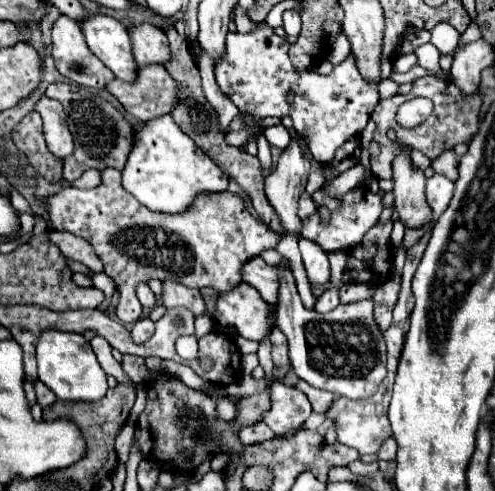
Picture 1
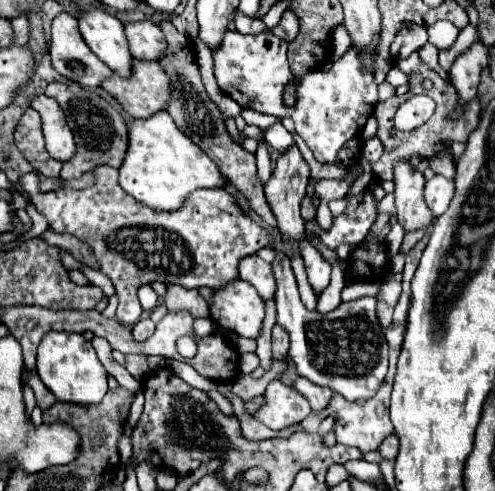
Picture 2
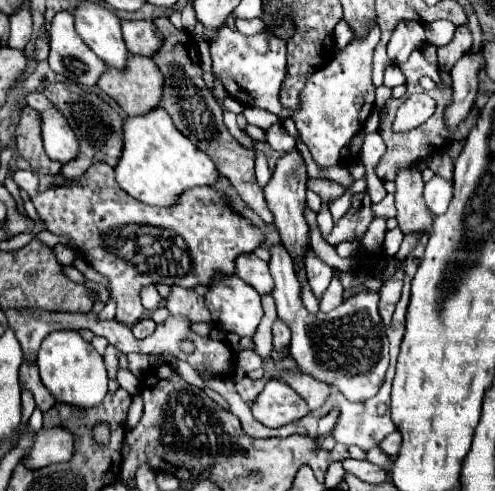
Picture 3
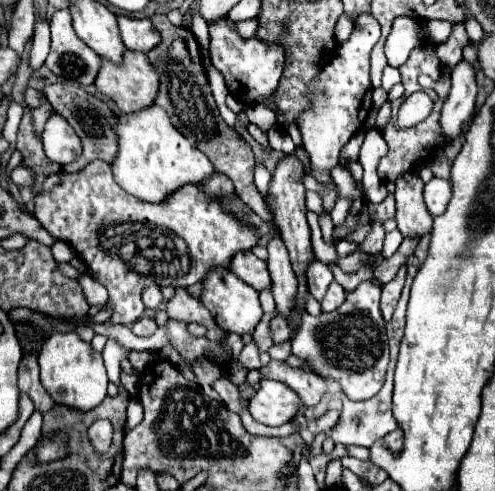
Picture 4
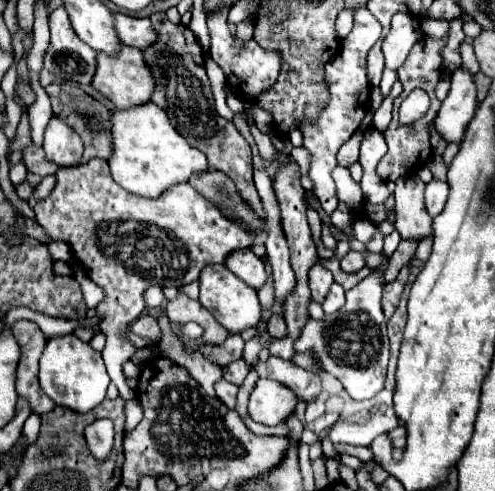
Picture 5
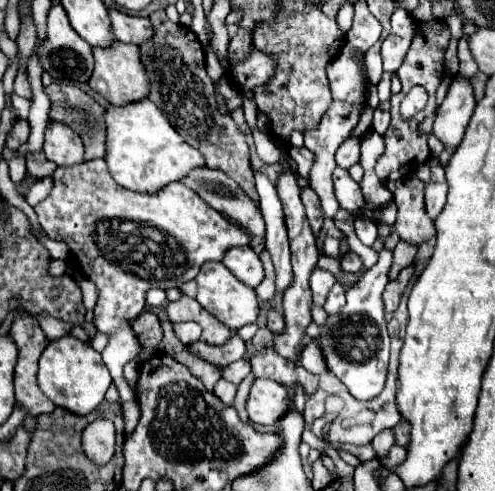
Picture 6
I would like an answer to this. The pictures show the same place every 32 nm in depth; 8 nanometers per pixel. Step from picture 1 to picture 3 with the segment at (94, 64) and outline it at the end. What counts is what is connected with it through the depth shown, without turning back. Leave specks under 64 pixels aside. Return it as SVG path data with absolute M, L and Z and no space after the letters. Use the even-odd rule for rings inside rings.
M68 10L56 12L50 24L50 68L78 82L80 86L94 86L104 72L104 62L76 36L72 28L72 14Z

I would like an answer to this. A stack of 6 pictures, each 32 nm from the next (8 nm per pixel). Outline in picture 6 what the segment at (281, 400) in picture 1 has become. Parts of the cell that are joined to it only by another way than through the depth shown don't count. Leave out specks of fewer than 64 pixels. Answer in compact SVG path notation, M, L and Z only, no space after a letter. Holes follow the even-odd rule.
M256 378L252 382L246 400L246 412L254 424L272 426L290 406L292 406L292 392L288 392L286 386L268 378Z

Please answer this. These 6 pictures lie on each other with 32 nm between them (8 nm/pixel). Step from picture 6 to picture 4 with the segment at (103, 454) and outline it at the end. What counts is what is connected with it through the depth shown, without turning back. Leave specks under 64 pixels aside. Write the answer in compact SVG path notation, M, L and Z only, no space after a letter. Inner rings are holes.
M98 420L98 422L94 422L90 426L88 438L90 438L90 442L92 442L92 446L94 446L94 450L98 454L106 454L110 450L112 434L114 434L114 430L112 430L112 422L110 420Z

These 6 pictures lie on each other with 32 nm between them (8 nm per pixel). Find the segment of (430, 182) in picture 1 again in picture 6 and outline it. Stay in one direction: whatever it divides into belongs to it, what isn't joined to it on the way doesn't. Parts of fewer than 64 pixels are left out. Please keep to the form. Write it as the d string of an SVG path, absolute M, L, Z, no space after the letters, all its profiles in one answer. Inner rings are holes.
M426 184L426 212L432 220L436 220L438 214L444 210L446 194L448 194L446 184Z

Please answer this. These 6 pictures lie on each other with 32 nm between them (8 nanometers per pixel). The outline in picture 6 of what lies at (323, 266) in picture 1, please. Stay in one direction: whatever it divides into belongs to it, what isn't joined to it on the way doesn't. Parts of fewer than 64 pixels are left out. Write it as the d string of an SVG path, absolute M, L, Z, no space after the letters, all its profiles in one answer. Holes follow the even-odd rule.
M316 268L316 270L312 272L310 288L312 288L312 300L314 300L316 306L320 306L320 308L324 306L324 302L326 302L326 298L328 298L328 292L332 290L334 284L336 284L336 278L334 278L330 272L320 270L320 268Z

